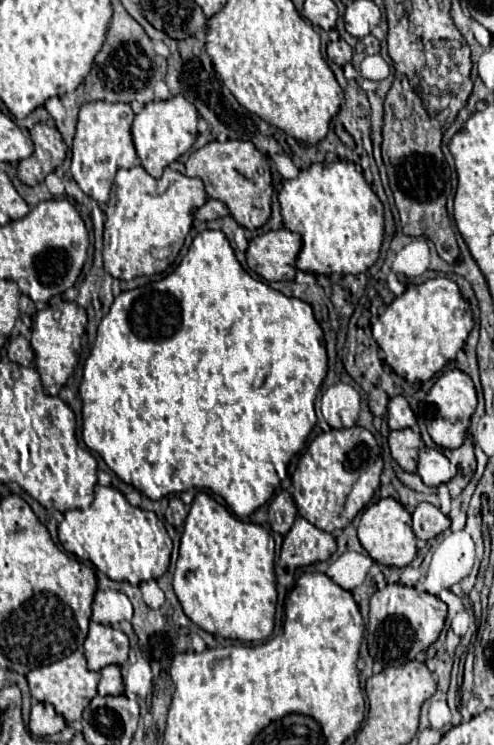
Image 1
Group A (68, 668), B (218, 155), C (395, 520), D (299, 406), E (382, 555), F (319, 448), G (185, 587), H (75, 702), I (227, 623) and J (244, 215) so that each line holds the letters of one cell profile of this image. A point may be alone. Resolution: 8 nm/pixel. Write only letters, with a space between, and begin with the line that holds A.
A H
B J
C E
D
F
G I

